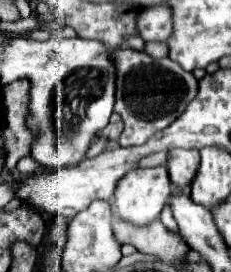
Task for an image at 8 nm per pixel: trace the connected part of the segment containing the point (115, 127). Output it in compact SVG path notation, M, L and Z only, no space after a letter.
M113 113L109 125L99 131L99 137L107 137L107 139L111 139L111 141L117 141L121 133L123 133L123 119L121 119L121 115Z

